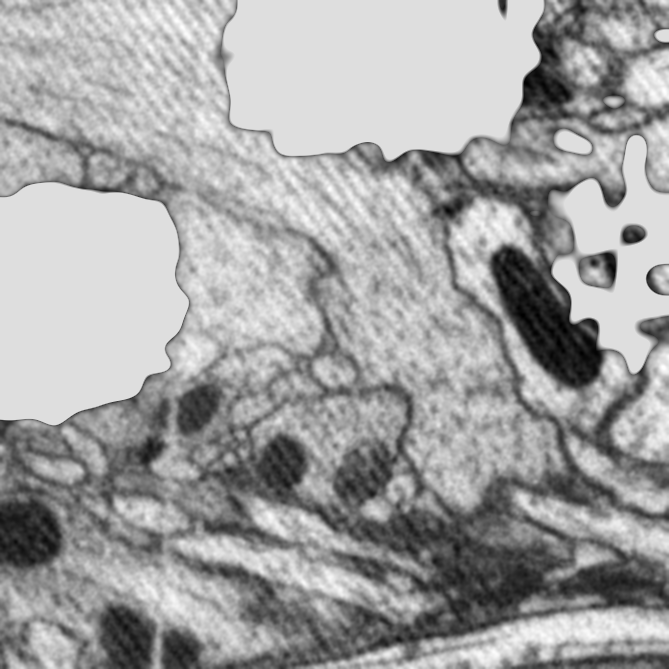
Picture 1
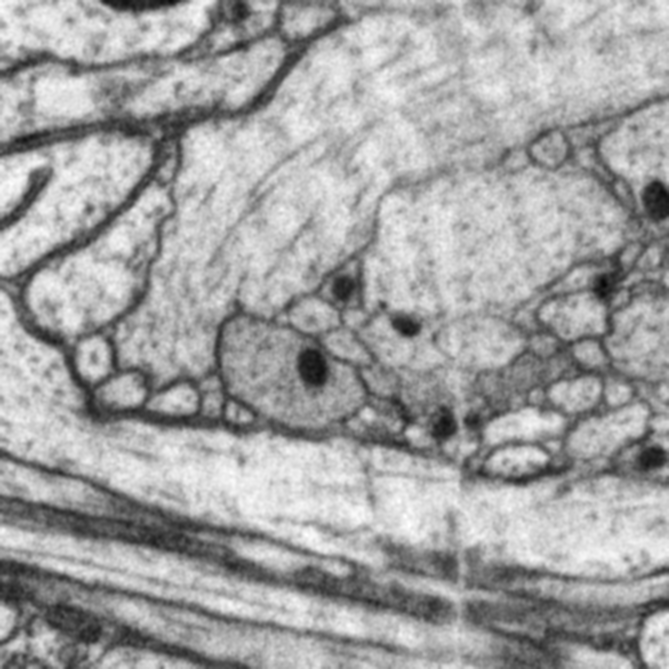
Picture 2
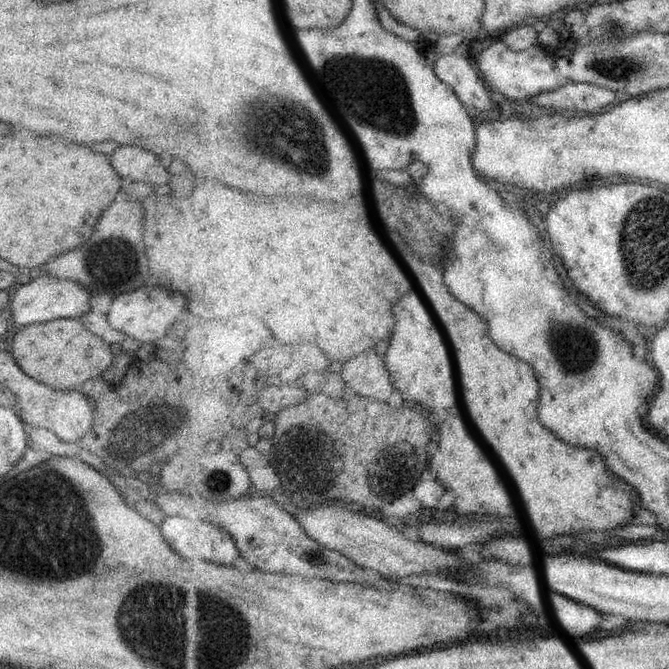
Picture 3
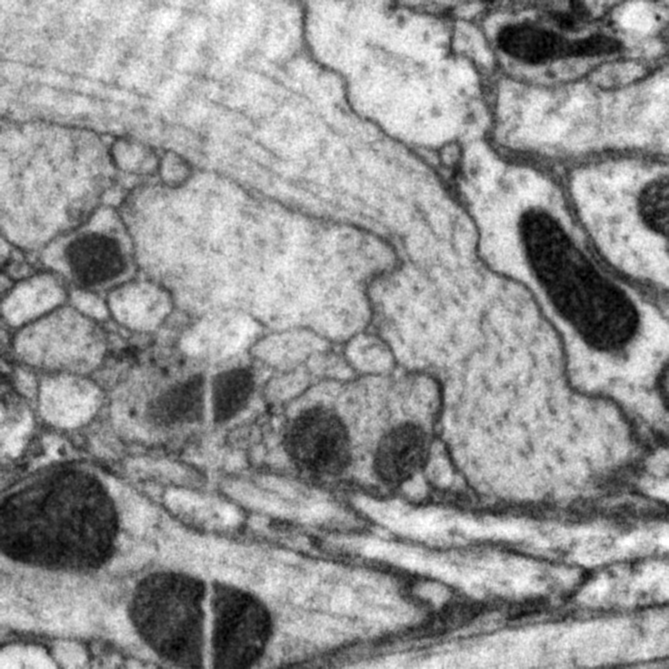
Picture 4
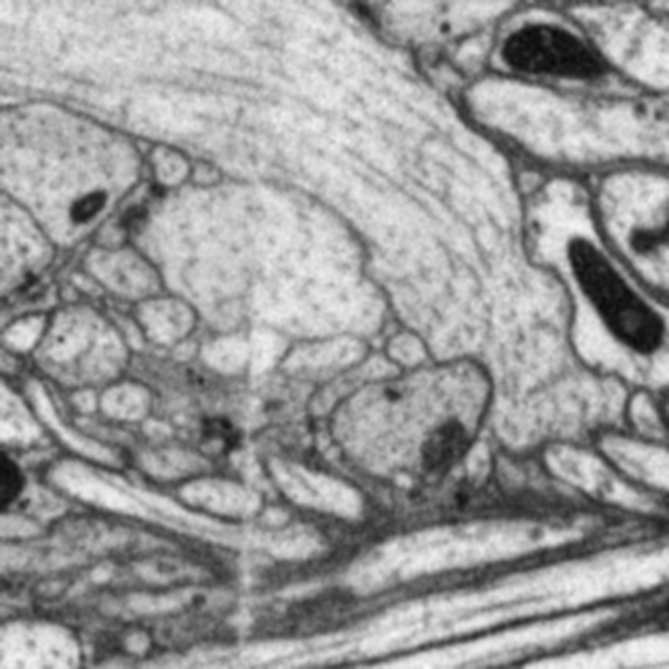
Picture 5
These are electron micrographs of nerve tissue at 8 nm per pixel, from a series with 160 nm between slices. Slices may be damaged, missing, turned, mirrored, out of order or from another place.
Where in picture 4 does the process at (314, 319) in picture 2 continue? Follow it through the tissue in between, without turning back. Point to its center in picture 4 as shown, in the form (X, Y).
(367, 354)

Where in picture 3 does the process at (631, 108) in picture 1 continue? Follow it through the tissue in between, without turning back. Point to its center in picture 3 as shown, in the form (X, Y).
(584, 98)

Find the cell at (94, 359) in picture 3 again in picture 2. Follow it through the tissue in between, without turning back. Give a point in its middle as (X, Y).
(656, 339)

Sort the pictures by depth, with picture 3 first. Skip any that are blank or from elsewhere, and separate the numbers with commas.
3, 4, 1, 5, 2

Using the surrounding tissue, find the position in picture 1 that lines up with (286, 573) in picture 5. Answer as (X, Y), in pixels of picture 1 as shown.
(206, 581)

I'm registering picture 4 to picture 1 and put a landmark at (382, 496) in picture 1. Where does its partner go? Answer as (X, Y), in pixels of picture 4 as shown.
(422, 463)

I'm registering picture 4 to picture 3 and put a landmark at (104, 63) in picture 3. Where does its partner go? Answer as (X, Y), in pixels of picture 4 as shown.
(107, 56)

